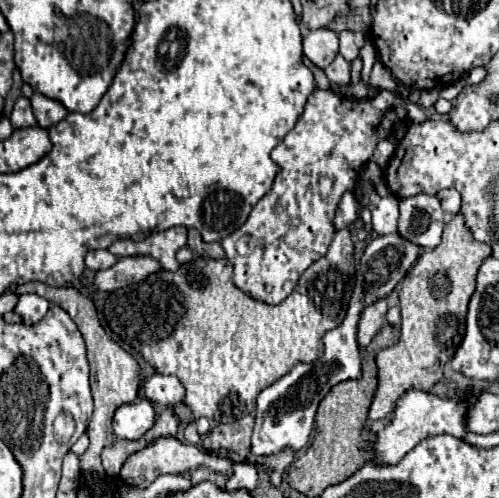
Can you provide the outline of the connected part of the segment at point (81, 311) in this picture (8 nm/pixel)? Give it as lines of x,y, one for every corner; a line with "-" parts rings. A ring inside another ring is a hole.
27,282
27,284
21,284
17,288
17,294
29,294
29,292
35,292
39,296
47,298
51,304
59,304
63,310
67,310
69,316
79,326
83,338
85,338
87,358
89,358
89,364
91,364
91,392
93,392
95,410
93,410
93,416
91,416
89,426
87,426
87,434
89,434
91,444
79,460
81,460
81,470
83,472
103,476
101,450
115,440
115,434
113,434
113,428
111,428
113,414
121,404
137,400
139,388
141,388
141,368
139,368
137,360
129,352
125,352
117,342
113,342
113,338
109,338
109,334
101,328
101,322
97,318
97,308
95,308
91,298
83,296
75,288
53,288
53,286
43,284
43,282

